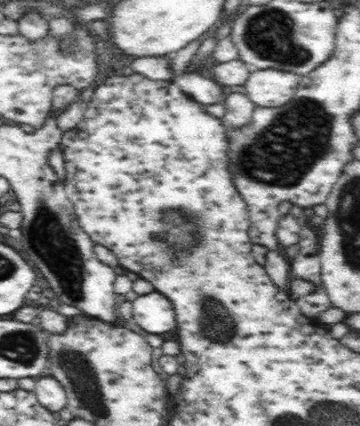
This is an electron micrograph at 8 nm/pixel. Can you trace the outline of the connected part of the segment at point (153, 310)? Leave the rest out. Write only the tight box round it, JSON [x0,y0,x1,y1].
[131,291,176,334]

